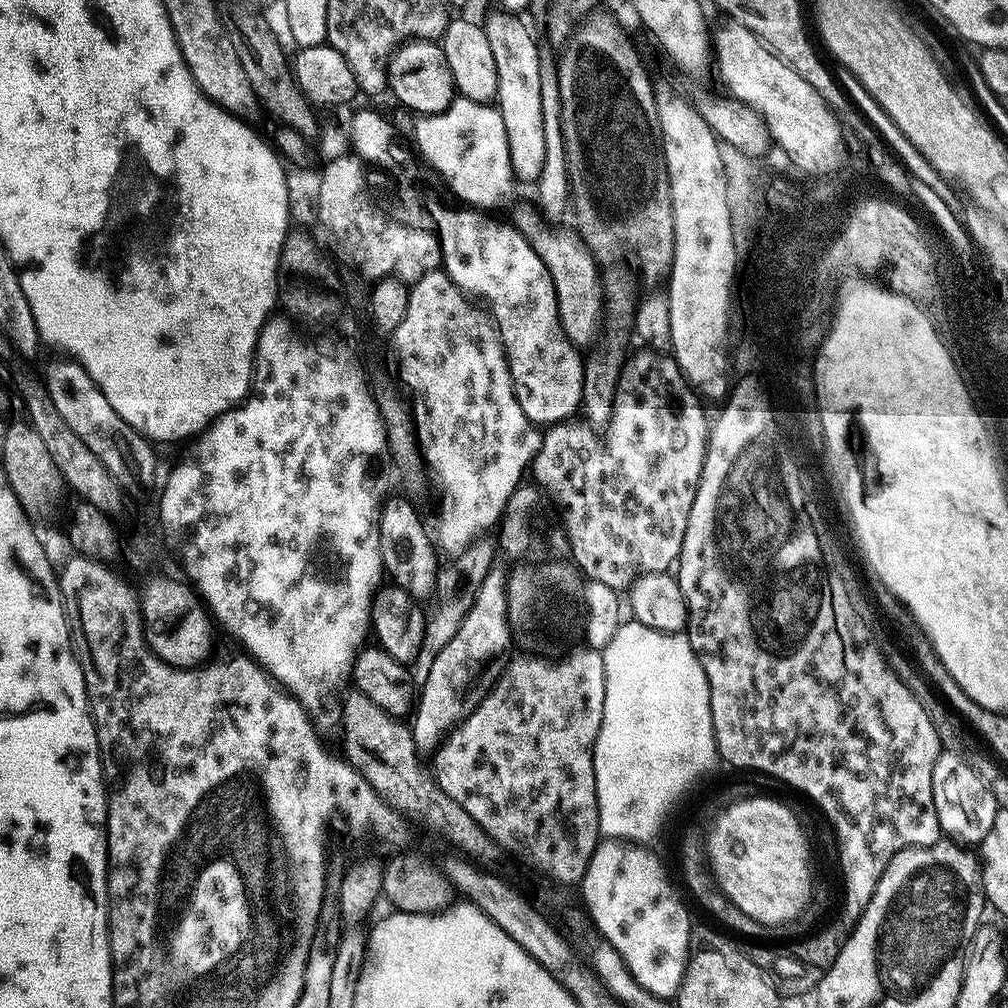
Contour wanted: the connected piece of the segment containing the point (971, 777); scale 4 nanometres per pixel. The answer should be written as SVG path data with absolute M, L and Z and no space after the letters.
M941 751L932 770L932 789L934 790L934 810L938 814L941 833L953 836L961 845L979 845L994 826L998 805L988 784L982 782L963 762L959 755Z

